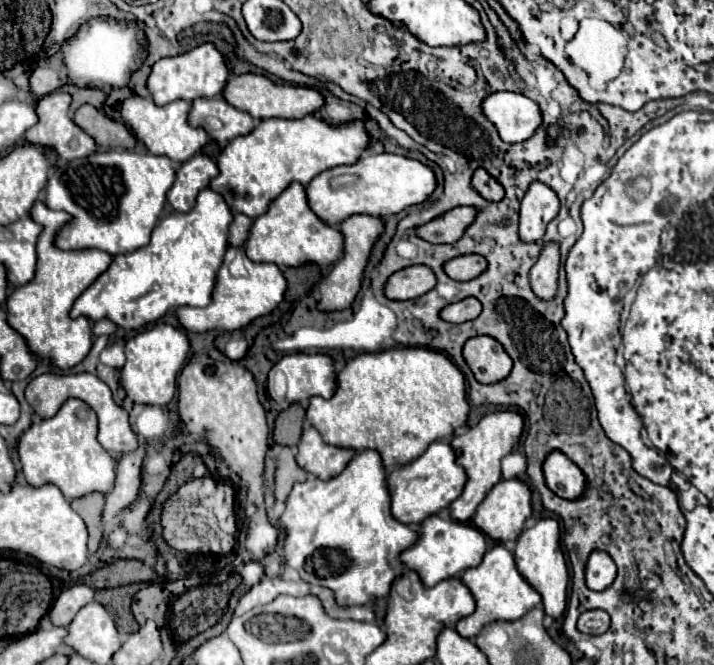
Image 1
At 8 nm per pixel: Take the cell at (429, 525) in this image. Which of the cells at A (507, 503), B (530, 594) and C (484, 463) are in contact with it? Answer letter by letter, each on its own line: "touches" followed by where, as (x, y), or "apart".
A: touches (479, 530)
B: touches (478, 564)
C: touches (458, 520)

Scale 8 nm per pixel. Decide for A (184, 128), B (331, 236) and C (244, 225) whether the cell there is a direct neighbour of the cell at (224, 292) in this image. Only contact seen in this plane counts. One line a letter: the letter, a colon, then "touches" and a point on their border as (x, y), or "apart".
A: apart
B: touches (260, 261)
C: touches (236, 247)

